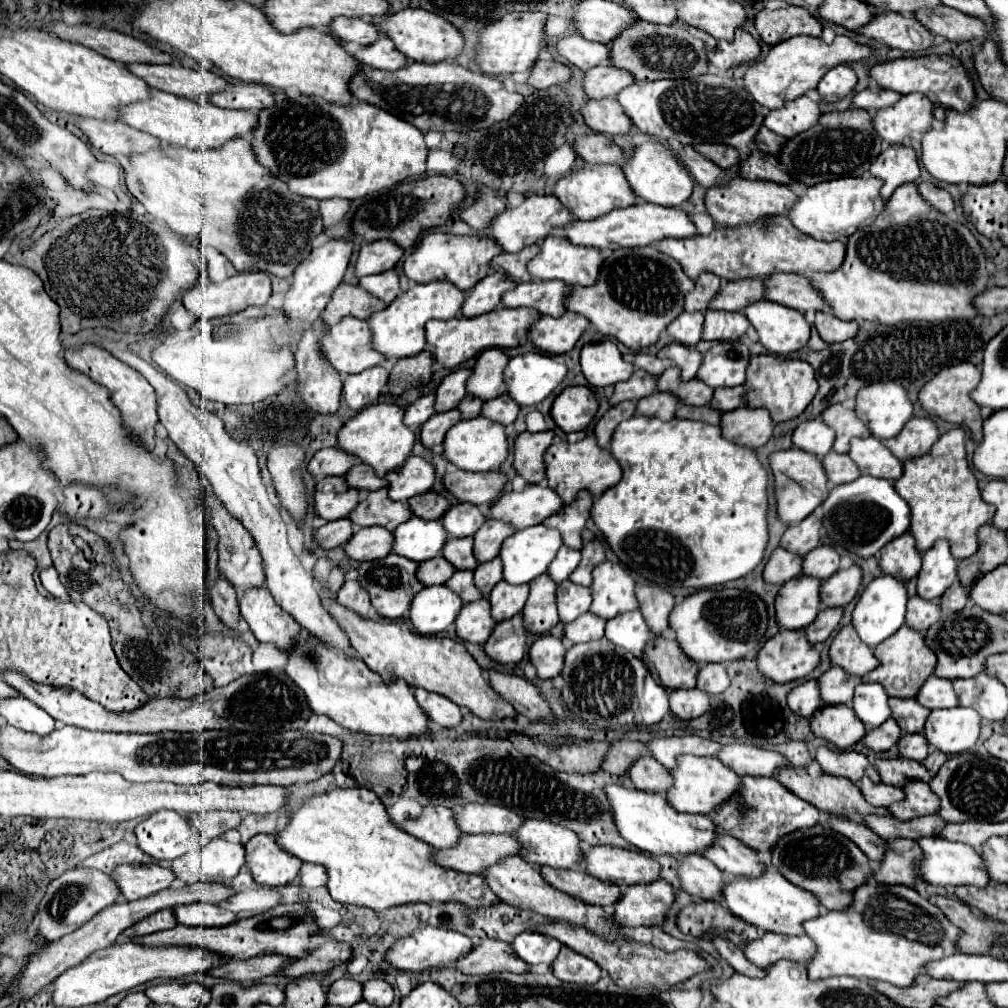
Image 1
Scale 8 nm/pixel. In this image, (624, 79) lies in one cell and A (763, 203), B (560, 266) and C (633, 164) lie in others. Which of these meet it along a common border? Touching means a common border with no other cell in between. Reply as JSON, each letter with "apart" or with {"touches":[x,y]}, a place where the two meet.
{"A":"apart","B":"apart","C":"apart"}

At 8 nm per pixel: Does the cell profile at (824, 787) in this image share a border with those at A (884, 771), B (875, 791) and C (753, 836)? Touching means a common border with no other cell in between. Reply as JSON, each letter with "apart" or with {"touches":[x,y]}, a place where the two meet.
{"A":"apart","B":{"touches":[866,800]},"C":{"touches":[796,794]}}

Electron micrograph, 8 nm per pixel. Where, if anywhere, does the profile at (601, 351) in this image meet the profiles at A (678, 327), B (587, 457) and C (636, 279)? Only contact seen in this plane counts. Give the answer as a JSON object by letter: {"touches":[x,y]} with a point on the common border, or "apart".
{"A":"apart","B":"apart","C":{"touches":[612,339]}}

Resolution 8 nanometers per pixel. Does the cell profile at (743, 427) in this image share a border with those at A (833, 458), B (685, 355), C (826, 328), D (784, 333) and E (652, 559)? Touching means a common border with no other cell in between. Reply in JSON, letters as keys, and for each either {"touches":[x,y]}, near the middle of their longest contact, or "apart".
{"A":"apart","B":"apart","C":"apart","D":"apart","E":{"touches":[733,441]}}

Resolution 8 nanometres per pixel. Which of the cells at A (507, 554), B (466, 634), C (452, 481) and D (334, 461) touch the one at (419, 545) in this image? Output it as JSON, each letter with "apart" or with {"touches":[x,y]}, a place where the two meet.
{"A":"apart","B":"apart","C":"apart","D":"apart"}

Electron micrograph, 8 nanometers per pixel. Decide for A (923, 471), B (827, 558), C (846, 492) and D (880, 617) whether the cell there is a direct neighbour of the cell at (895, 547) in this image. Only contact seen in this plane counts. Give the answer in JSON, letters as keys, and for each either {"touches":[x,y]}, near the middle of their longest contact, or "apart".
{"A":{"touches":[915,542]},"B":"apart","C":{"touches":[893,539]},"D":{"touches":[894,577]}}

